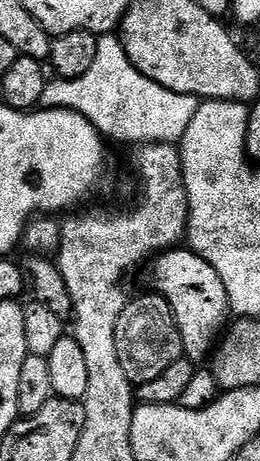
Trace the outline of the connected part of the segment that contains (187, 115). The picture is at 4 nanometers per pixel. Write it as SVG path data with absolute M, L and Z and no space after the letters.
M100 35L98 55L90 71L78 75L78 79L49 80L42 105L45 109L73 109L109 142L125 141L131 147L139 147L154 143L176 145L186 135L186 127L190 127L194 115L198 115L200 102L199 97L166 91L166 87L158 87L154 79L146 79L146 75L130 63L119 36Z

